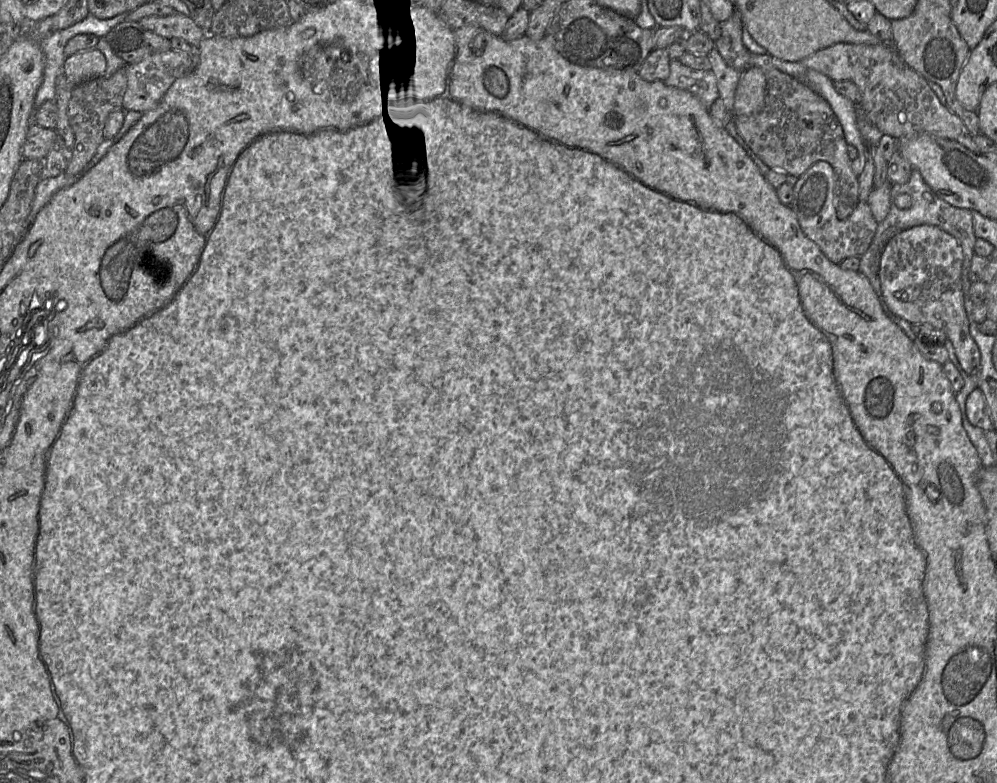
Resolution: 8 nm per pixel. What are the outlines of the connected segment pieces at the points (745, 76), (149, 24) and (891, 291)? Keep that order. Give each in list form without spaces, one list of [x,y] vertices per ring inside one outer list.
[[[752,67],[744,71],[735,92],[734,117],[752,116],[759,113],[764,107],[766,94],[767,81],[762,69]]]
[[[176,12],[173,15],[159,17],[146,16],[139,21],[146,30],[171,39],[174,37],[187,41],[192,46],[198,46],[206,34],[191,17]]]
[[[922,224],[895,233],[879,256],[878,277],[888,311],[911,324],[923,323],[942,330],[951,341],[962,369],[976,374],[980,350],[969,331],[962,292],[963,251],[958,241],[937,226]]]

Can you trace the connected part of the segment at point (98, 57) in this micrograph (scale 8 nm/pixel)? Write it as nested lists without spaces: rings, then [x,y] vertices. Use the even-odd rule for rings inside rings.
[[[96,48],[67,57],[63,66],[64,75],[72,86],[92,78],[102,77],[105,70],[105,56]]]

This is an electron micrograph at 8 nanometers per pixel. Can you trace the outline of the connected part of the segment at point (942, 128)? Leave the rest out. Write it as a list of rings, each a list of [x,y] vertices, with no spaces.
[[[837,43],[813,53],[800,62],[807,68],[826,75],[833,82],[853,82],[861,95],[860,107],[871,124],[883,135],[889,135],[900,141],[921,134],[930,134],[955,141],[979,153],[973,135],[961,119],[941,104],[929,87],[928,81],[910,69],[891,44]]]

